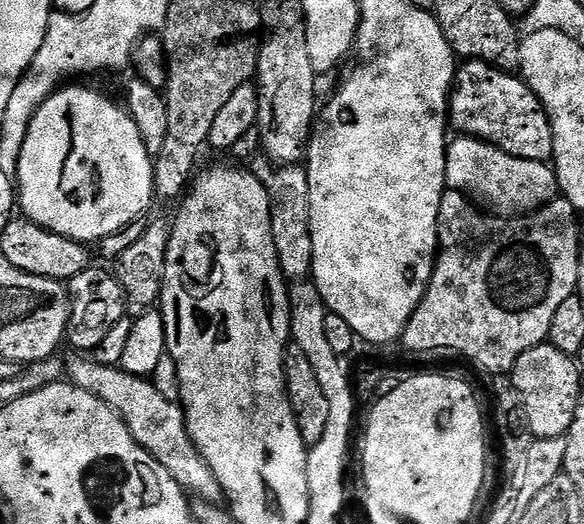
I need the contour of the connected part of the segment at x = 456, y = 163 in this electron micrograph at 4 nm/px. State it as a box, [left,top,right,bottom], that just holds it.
[445,134,557,216]

